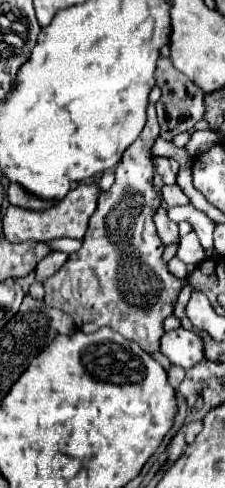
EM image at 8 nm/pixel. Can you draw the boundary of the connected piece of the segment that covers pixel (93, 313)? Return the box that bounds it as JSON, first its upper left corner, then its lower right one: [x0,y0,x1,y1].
[43,103,185,353]

